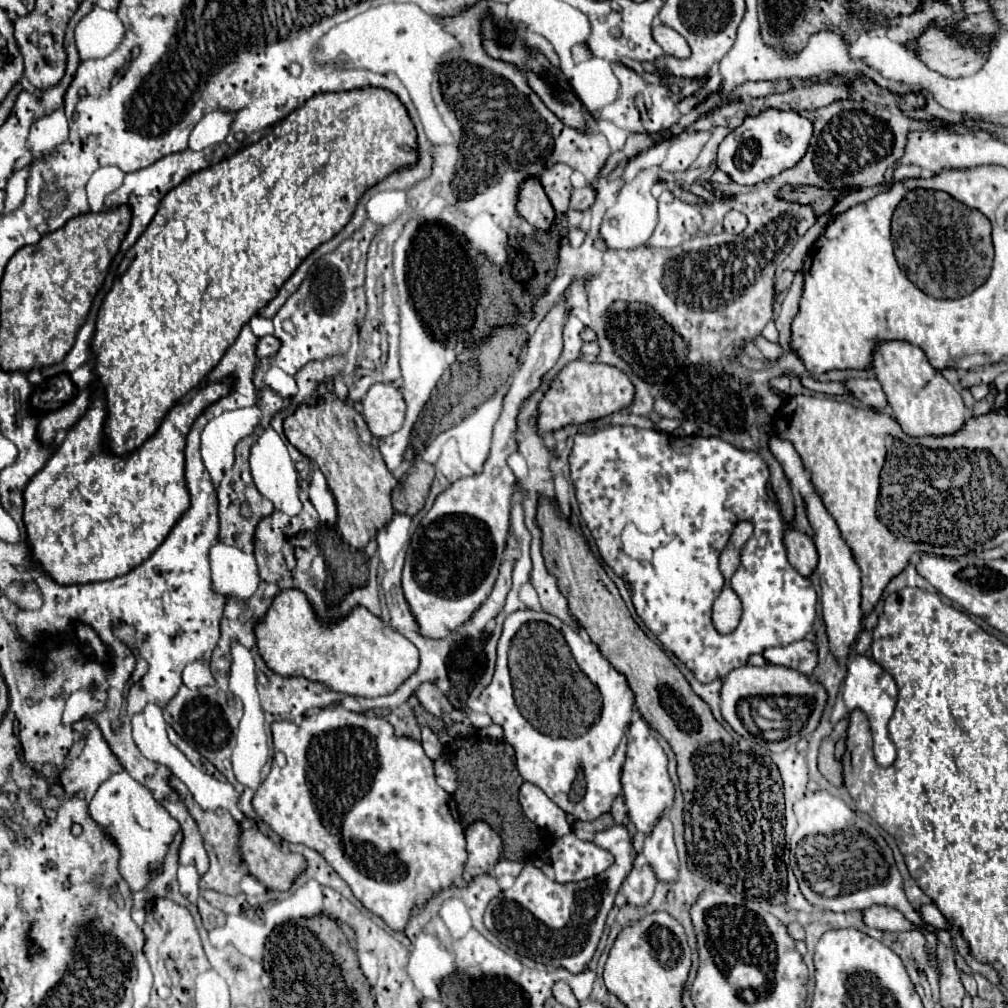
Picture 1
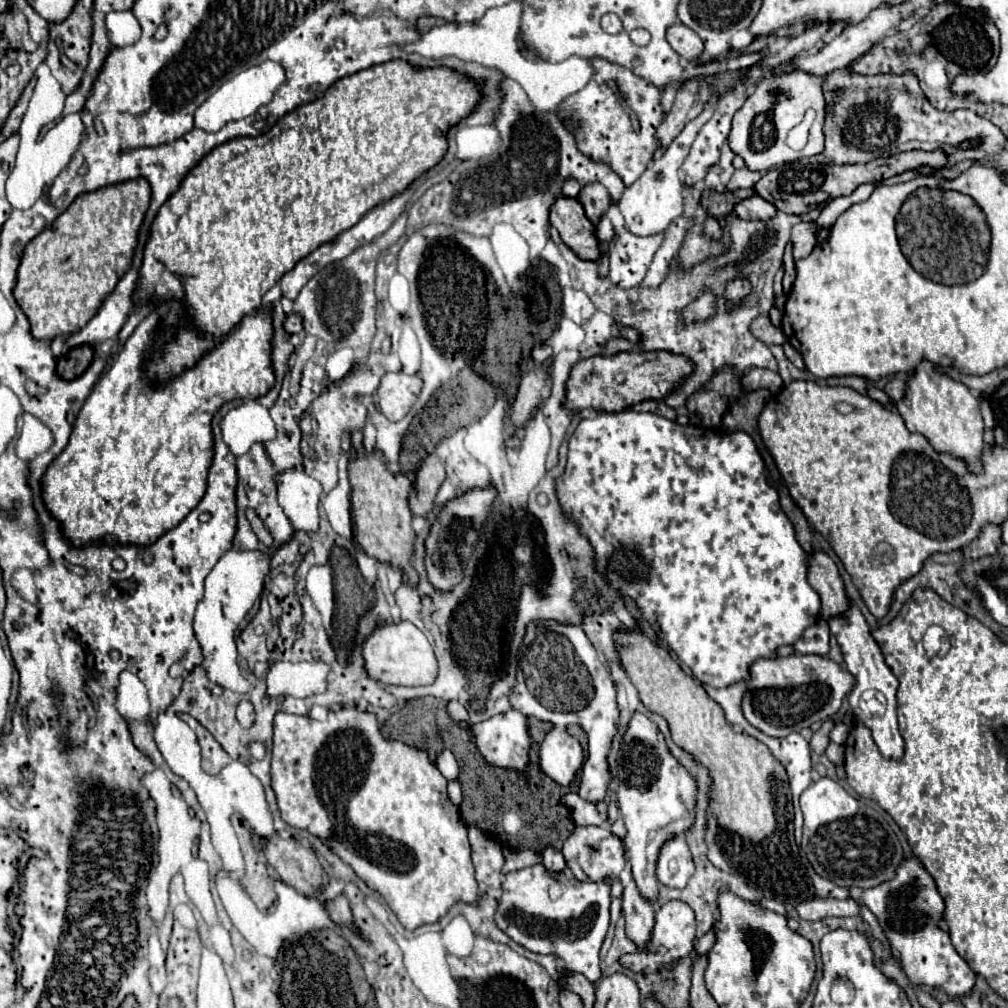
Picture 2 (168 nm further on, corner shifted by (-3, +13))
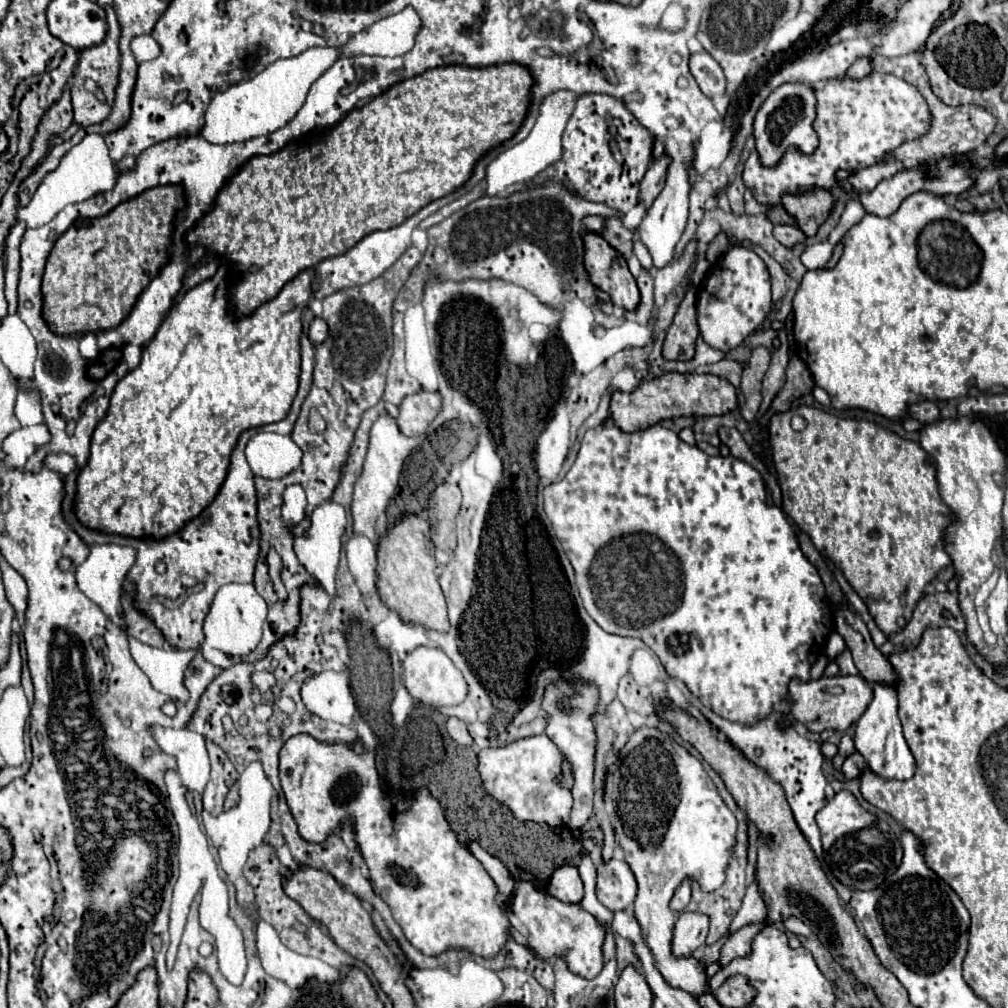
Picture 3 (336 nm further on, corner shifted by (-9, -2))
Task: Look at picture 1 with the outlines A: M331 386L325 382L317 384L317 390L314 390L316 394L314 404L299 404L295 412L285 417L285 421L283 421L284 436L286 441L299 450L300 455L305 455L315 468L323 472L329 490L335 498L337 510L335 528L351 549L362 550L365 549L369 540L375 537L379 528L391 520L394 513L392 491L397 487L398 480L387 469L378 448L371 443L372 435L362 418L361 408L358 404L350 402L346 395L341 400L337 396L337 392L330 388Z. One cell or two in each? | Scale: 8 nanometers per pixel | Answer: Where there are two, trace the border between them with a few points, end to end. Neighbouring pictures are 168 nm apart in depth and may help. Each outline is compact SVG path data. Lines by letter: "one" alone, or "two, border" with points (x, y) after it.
A: one

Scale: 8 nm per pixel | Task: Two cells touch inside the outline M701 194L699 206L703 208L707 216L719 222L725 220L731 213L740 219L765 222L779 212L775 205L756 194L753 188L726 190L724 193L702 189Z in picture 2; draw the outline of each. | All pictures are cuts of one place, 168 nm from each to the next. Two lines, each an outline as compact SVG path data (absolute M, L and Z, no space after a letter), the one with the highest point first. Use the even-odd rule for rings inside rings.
M741 188L735 191L726 190L724 193L702 189L702 197L698 202L705 214L716 221L725 220L731 214L737 203L757 195L753 188Z
M754 195L749 199L744 199L734 207L733 215L745 220L761 220L765 222L776 216L779 209L772 203L764 200L760 195Z

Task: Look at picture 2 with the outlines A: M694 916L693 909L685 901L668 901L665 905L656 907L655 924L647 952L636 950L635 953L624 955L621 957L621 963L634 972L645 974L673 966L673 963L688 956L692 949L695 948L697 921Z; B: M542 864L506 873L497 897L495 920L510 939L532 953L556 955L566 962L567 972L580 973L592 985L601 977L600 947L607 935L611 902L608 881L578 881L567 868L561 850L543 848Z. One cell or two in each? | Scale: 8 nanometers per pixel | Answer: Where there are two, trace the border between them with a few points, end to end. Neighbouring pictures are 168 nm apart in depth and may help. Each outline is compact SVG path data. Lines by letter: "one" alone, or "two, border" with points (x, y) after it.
A: one
B: two, border (540, 864), (552, 872), (561, 872), (567, 869)

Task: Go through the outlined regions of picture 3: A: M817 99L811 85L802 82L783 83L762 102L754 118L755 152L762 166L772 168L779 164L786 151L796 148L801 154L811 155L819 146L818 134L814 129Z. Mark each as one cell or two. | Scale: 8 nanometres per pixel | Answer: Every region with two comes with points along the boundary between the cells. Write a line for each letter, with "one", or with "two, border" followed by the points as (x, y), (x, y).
A: one

